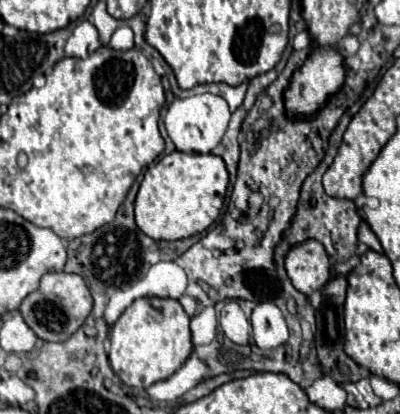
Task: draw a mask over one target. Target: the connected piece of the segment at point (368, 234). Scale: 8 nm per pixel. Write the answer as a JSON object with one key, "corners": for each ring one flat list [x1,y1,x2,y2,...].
{"corners":[[364,222,364,226,360,226,360,242,366,244,370,250,378,252,378,254,384,254,382,246,380,246,380,242,378,242,378,238,376,238,376,234,370,230,370,226,368,226,366,222]]}

